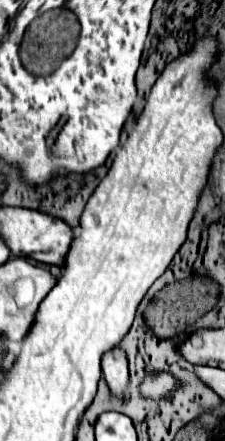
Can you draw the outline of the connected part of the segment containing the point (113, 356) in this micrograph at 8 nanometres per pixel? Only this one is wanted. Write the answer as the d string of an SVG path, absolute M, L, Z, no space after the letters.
M120 347L110 349L102 357L102 373L114 395L122 395L128 385L128 359Z

